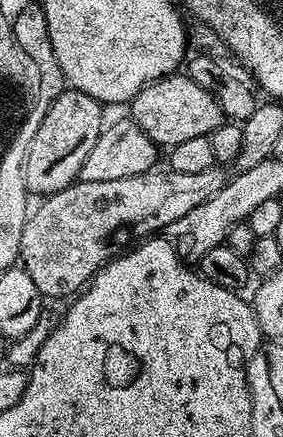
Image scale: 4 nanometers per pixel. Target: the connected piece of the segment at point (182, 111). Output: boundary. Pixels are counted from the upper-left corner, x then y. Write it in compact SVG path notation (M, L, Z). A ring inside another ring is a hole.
M185 73L164 75L162 79L148 83L135 94L129 104L129 118L160 148L170 149L189 141L192 137L209 137L225 121L219 102L197 81Z

